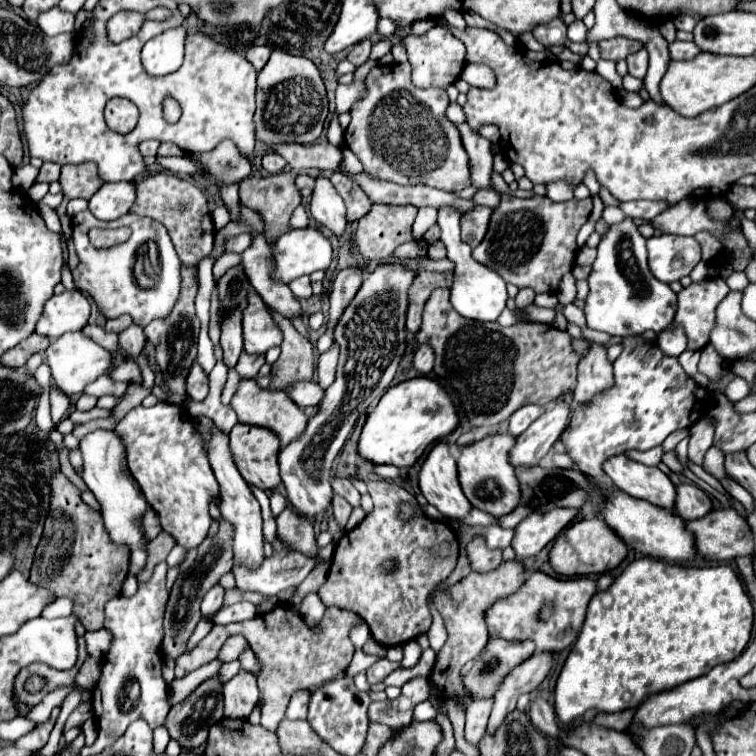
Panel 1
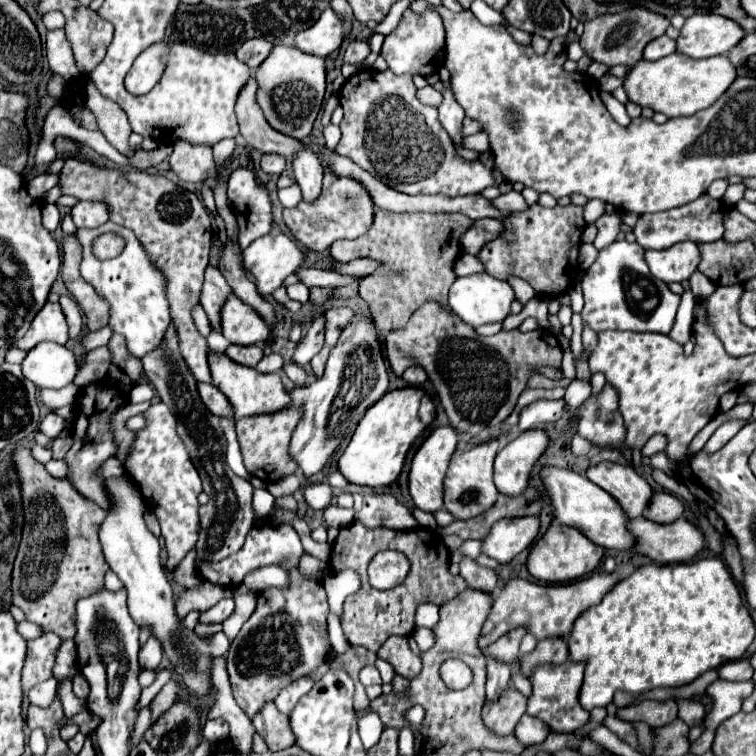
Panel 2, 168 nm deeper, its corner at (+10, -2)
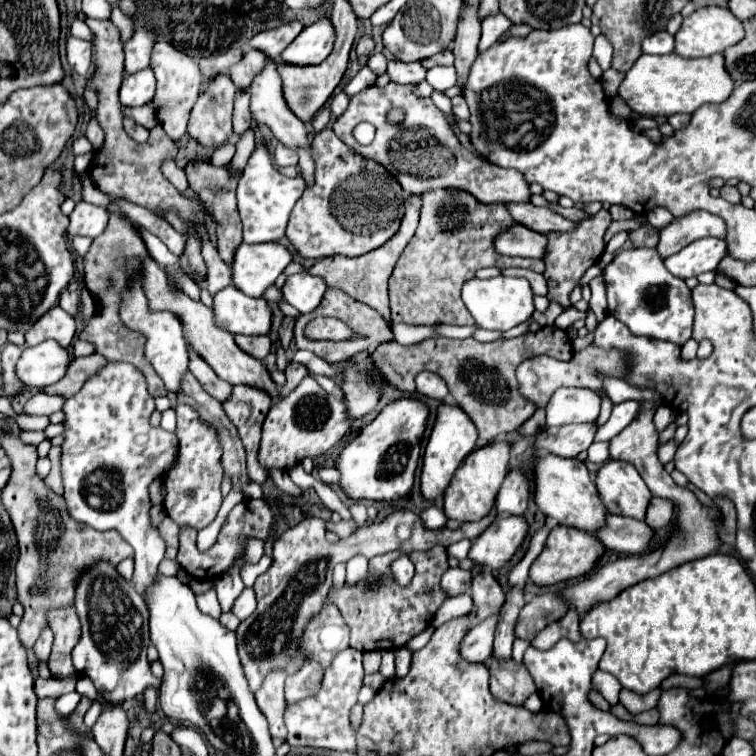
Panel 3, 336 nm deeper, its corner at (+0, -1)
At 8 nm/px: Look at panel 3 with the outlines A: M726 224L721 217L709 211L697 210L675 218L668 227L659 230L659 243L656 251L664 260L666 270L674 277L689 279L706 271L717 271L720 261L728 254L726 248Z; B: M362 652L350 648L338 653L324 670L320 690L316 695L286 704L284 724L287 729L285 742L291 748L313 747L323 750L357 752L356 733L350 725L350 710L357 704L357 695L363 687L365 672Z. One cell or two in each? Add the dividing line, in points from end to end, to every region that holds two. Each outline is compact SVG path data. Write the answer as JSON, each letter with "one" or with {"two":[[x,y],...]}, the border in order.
{"A":{"two":[[724,239],[717,236],[705,236],[701,239],[696,239],[664,260]]},"B":"one"}

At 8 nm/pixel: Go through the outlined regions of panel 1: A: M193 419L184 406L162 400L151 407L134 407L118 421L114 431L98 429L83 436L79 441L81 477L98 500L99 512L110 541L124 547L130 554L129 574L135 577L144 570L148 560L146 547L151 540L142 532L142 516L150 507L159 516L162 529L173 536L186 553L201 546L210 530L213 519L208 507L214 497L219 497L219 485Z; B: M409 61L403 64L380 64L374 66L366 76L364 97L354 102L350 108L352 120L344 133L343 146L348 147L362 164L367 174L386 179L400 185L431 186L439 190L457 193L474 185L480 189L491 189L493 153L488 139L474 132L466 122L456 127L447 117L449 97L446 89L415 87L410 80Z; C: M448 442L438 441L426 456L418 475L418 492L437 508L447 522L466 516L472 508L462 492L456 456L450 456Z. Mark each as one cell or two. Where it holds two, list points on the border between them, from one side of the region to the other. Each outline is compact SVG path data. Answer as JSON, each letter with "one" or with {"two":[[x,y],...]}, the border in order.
{"A":{"two":[[113,431],[123,445],[129,473],[138,483],[145,500],[150,506]]},"B":{"two":[[457,127],[461,144],[469,158],[472,184]]},"C":"one"}

